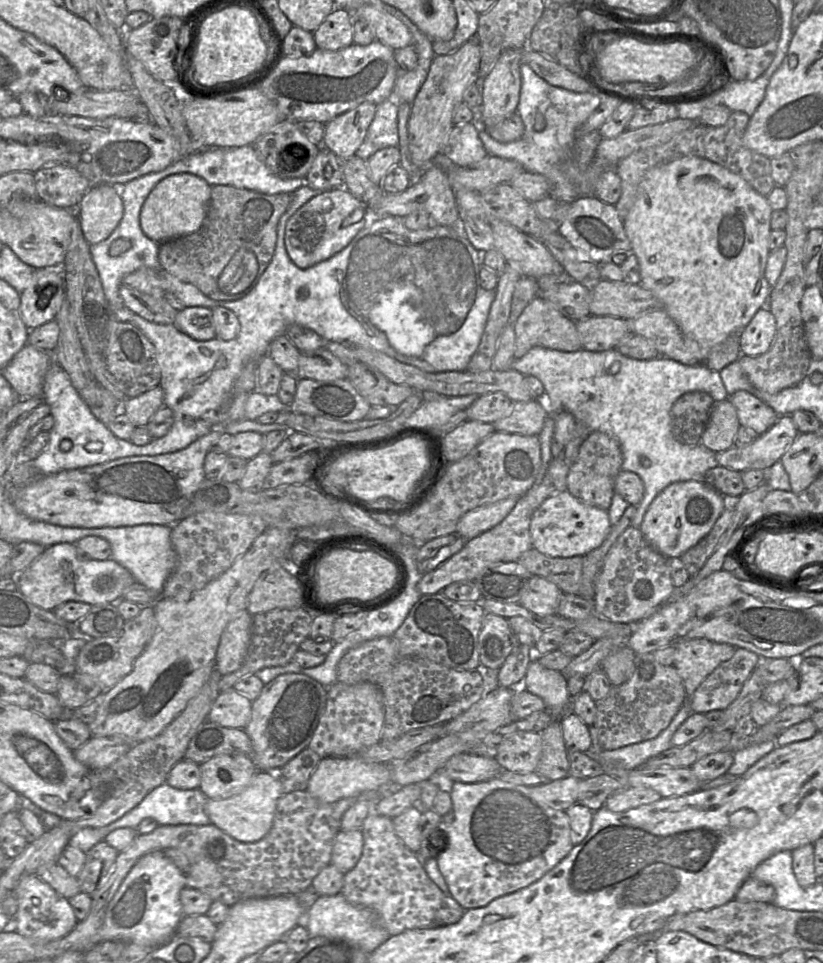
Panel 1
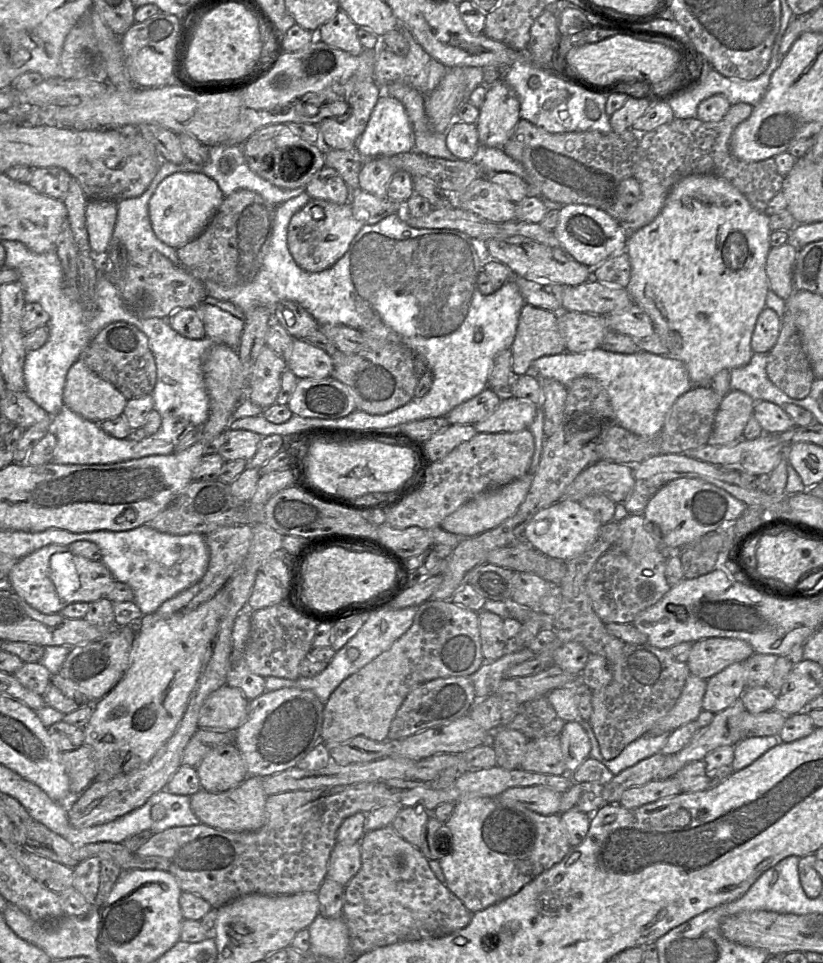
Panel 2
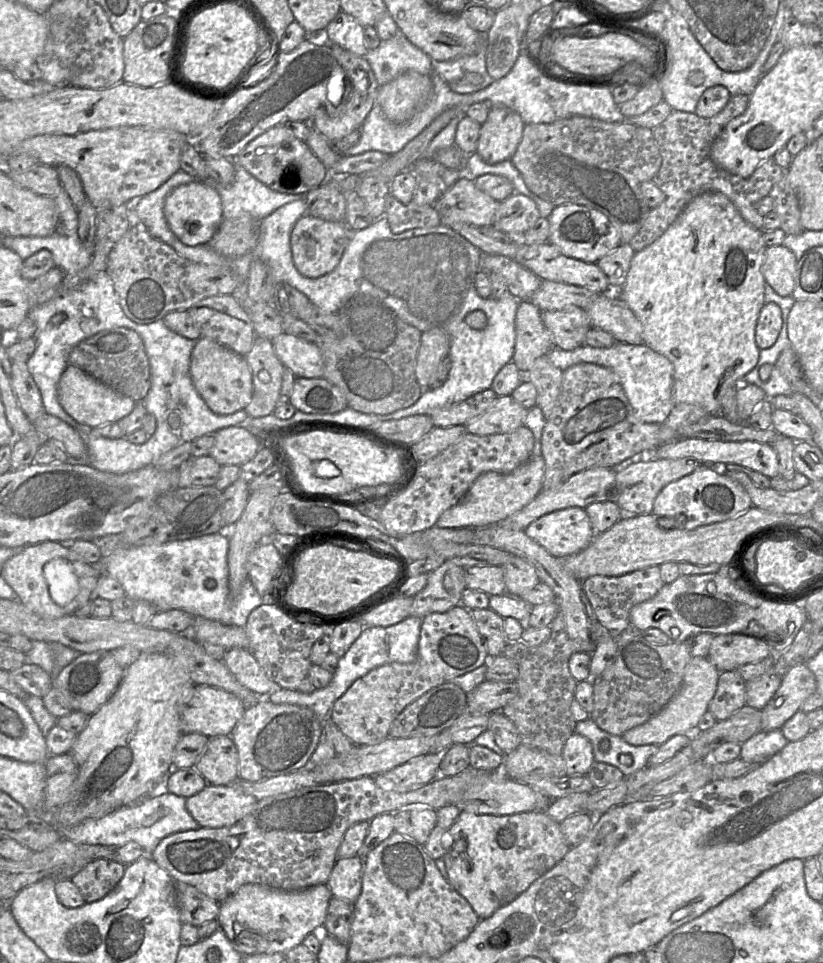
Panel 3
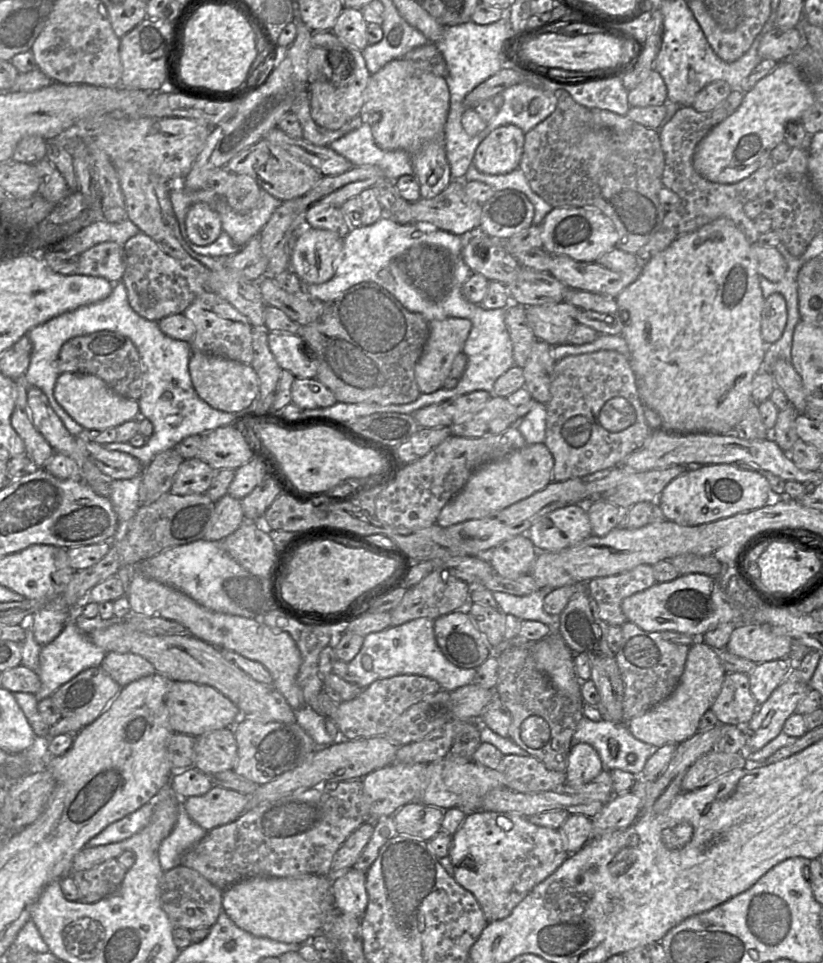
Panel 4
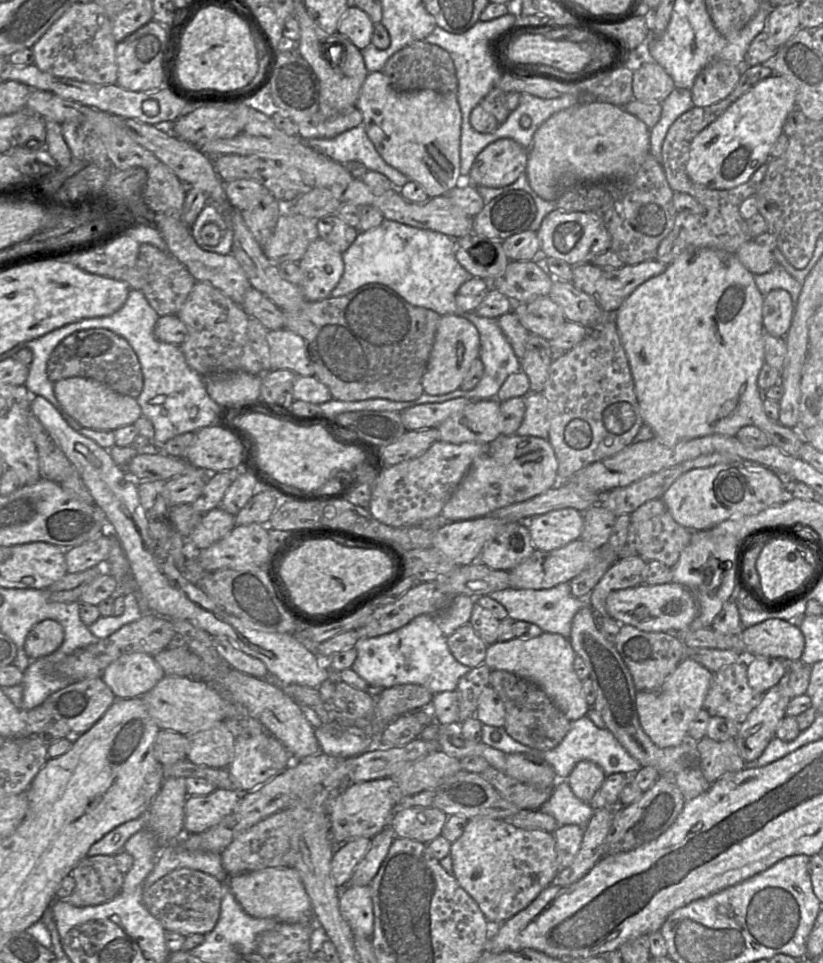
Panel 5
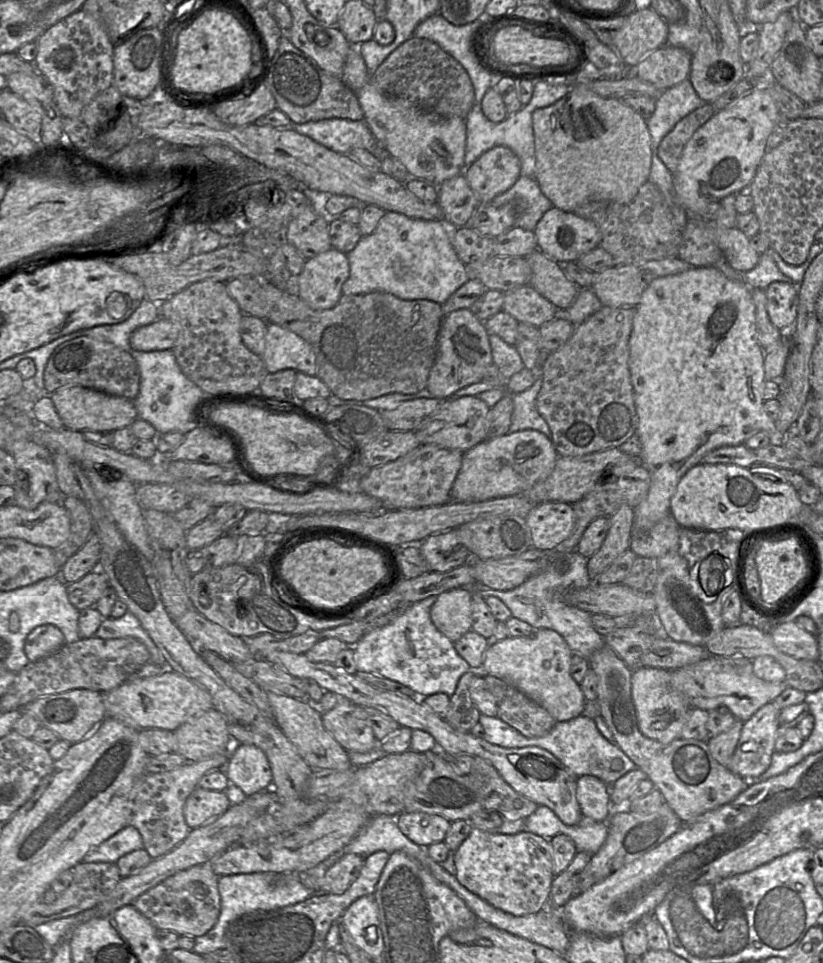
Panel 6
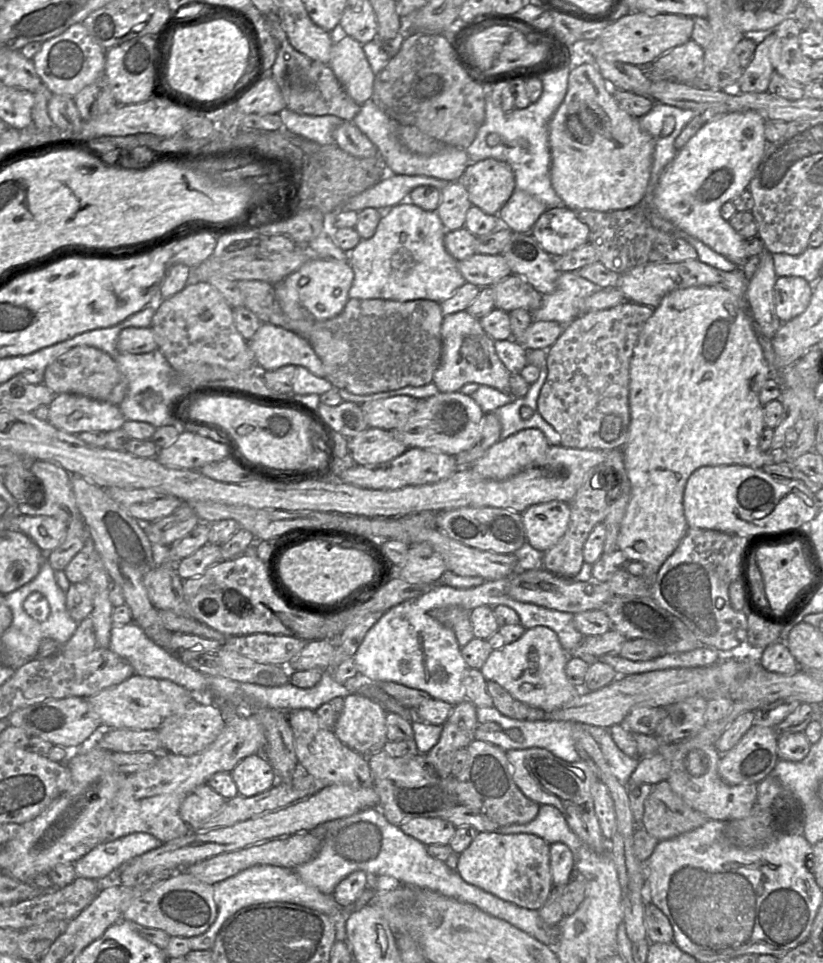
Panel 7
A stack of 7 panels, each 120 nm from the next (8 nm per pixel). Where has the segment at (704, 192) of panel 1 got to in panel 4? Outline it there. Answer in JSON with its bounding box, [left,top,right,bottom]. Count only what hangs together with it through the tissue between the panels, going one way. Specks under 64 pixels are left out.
[615,218,767,433]

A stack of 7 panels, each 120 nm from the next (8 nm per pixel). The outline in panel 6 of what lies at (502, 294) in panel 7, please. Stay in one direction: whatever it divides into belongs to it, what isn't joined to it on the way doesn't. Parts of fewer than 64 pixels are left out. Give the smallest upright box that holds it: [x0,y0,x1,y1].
[502,284,558,327]

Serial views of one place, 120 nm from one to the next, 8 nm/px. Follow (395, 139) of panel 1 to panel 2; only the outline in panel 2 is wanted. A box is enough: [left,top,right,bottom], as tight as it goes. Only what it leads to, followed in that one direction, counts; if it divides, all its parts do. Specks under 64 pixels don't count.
[356,93,415,160]

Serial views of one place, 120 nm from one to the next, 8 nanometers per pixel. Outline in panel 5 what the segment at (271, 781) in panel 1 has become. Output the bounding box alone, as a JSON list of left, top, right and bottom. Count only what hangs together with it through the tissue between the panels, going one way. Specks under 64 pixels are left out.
[184,788,241,833]

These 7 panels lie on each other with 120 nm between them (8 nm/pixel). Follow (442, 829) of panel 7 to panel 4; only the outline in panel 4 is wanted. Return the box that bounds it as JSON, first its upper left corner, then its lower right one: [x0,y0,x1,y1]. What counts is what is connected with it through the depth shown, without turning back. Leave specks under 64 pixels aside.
[393,801,445,841]

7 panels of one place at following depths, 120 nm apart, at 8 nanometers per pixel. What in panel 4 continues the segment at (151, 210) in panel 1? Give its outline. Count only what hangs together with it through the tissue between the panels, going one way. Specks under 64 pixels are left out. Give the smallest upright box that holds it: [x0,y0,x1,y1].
[185,202,223,246]

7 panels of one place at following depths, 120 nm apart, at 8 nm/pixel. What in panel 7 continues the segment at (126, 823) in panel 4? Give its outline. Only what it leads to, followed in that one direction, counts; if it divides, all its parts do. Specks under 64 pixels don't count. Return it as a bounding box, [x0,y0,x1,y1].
[75,832,162,879]

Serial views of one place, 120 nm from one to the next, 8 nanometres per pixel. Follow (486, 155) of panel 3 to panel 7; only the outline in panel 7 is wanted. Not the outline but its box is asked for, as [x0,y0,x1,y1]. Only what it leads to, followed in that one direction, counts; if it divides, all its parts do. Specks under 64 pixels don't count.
[459,158,516,215]

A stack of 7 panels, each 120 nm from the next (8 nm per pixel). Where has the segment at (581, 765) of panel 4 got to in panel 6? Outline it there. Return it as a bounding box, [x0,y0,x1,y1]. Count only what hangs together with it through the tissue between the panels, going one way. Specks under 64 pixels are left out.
[576,775,612,822]

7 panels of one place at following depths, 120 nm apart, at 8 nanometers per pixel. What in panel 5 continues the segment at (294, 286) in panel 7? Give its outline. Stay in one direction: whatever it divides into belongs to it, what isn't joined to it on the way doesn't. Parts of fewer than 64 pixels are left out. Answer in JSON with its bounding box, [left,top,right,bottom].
[298,237,343,301]

